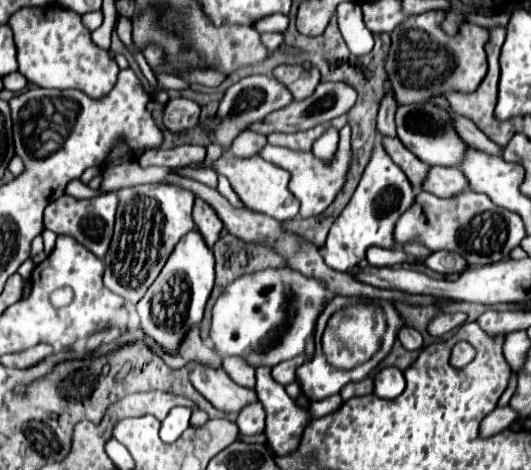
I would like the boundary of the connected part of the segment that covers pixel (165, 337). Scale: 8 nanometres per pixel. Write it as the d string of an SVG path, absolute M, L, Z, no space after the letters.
M193 229L187 235L183 235L183 239L175 245L159 277L147 289L143 299L137 303L137 313L141 317L143 331L149 337L153 337L165 351L175 353L189 327L197 325L203 319L203 309L215 281L213 267L215 267L215 259L211 249L207 247L199 231Z

